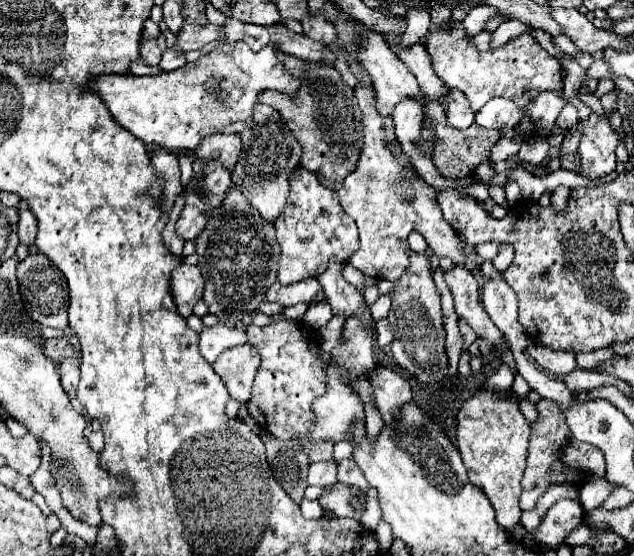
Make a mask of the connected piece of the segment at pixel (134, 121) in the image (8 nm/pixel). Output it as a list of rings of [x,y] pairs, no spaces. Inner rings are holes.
[[[244,42],[218,46],[196,62],[172,72],[156,76],[104,74],[90,84],[90,90],[100,96],[114,120],[142,140],[148,150],[172,150],[174,154],[196,148],[210,134],[240,134],[252,122],[256,96],[262,90],[280,90],[296,96],[298,88],[300,80],[286,72],[274,48],[252,52]],[[216,90],[224,90],[230,96],[222,102],[216,98]]]

